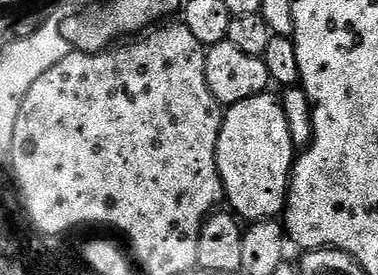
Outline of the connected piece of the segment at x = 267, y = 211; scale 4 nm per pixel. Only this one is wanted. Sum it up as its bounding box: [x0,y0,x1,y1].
[216,92,294,223]

